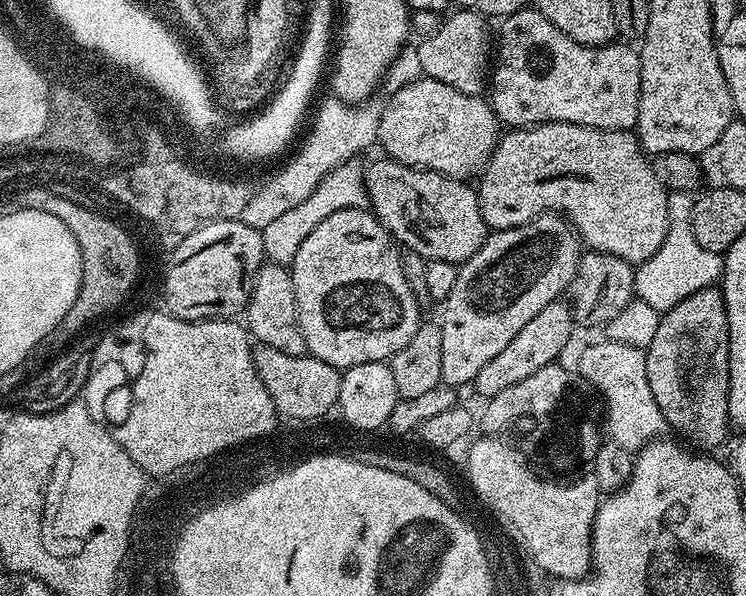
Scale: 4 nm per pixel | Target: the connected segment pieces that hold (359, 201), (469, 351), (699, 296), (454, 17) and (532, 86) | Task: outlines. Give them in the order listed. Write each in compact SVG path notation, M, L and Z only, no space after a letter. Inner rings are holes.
M347 162L331 169L328 174L320 182L316 189L304 202L290 209L286 214L279 215L261 231L262 246L264 247L264 255L273 264L282 264L290 266L294 262L294 254L298 254L298 246L302 246L302 242L306 242L306 234L310 234L310 230L314 230L314 226L318 226L318 222L330 218L330 214L334 214L338 210L346 210L347 208L369 207L368 188L364 184L365 169L359 168L356 162Z
M545 214L535 216L530 222L526 222L522 226L514 226L513 228L501 228L493 231L482 242L479 250L464 261L458 267L458 278L454 281L454 286L450 289L450 294L442 301L444 308L438 317L440 333L442 334L442 372L440 379L448 386L461 386L460 384L471 385L475 381L478 370L482 370L482 366L486 366L486 362L490 358L494 358L499 351L504 350L514 338L514 334L518 334L518 330L522 330L522 326L526 326L526 322L530 322L530 318L534 318L534 314L538 314L542 310L542 306L546 306L551 300L557 299L571 284L573 274L576 273L576 266L582 255L582 245L575 232L572 231L571 224L560 214Z
M716 286L700 289L686 298L682 298L674 307L665 311L658 322L658 330L654 333L654 342L650 342L650 346L645 351L644 356L646 378L649 379L650 390L653 391L654 400L664 415L667 427L671 431L676 431L677 434L675 433L675 435L677 437L685 436L689 440L687 443L693 449L712 450L708 448L718 447L724 440L724 434L728 428L730 429L730 421L728 418L728 315L726 314L726 306L724 305L723 291Z
M459 9L448 18L446 16L435 32L423 37L417 45L423 75L427 79L445 82L471 96L481 95L486 86L492 54L485 24L485 19L471 9Z
M532 6L503 17L499 24L500 37L494 40L494 63L490 68L490 103L501 125L514 129L566 122L619 132L635 129L640 97L640 54L633 45L632 48L628 45L631 43L580 44Z

